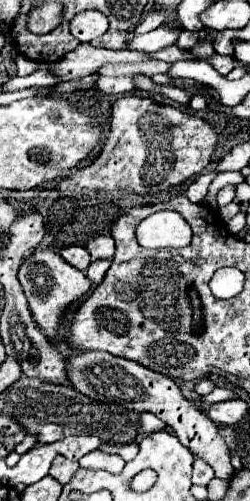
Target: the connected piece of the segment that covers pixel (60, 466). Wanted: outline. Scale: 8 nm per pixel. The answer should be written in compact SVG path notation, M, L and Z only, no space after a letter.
M57 455L57 457L53 459L53 465L51 465L51 469L49 469L49 475L55 477L55 479L63 485L63 483L67 483L67 481L73 477L73 473L75 473L77 469L79 469L79 463L77 463L77 461L69 461L67 457Z

